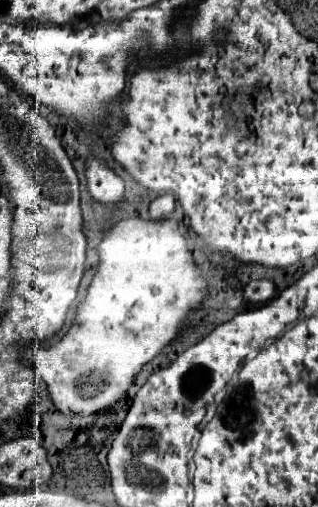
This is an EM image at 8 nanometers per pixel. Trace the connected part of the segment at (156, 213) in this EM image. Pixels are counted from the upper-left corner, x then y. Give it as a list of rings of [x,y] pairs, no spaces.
[[[170,193],[160,195],[150,205],[150,219],[166,219],[174,211],[174,197]]]

